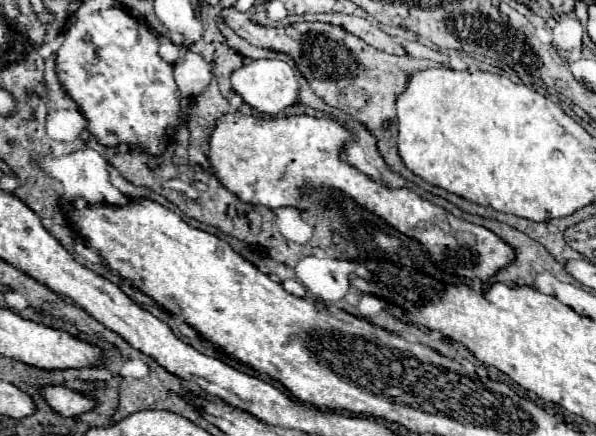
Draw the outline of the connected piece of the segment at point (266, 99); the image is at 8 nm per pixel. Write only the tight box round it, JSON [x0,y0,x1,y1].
[231,60,299,116]

